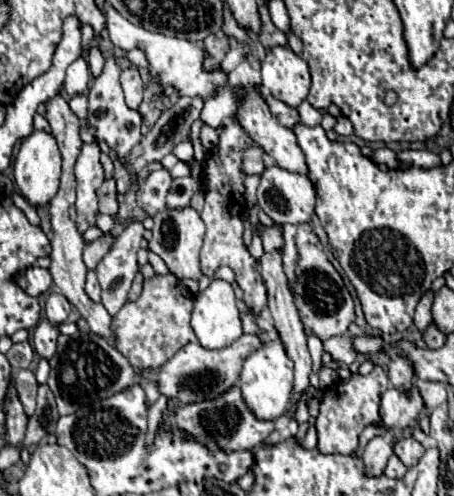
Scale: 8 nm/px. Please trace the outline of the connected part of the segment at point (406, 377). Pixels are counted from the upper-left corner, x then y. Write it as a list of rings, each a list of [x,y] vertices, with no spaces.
[[[401,356],[391,360],[389,362],[389,380],[397,390],[409,392],[413,388],[413,368],[409,366],[409,362],[405,362]]]

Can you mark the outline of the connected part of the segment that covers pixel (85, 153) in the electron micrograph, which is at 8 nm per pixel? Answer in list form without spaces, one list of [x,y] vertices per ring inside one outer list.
[[[99,142],[83,144],[75,164],[75,182],[77,182],[75,208],[77,208],[77,222],[81,230],[87,230],[89,226],[93,226],[93,220],[97,216],[97,206],[99,206],[97,186],[101,186],[103,174],[105,174],[99,156],[101,156]]]

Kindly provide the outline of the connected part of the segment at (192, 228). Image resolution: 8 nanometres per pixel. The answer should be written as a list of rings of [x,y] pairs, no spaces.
[[[189,206],[185,210],[163,210],[155,216],[155,226],[153,226],[153,238],[149,240],[149,248],[163,258],[163,262],[167,264],[167,268],[179,278],[191,278],[191,280],[199,280],[201,274],[201,266],[199,266],[199,252],[203,246],[203,238],[205,238],[205,224],[201,220],[201,216]]]

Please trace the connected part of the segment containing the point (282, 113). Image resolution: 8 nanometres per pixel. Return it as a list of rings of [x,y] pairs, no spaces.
[[[265,96],[265,102],[267,102],[271,114],[273,114],[273,116],[279,120],[279,124],[283,124],[285,128],[289,128],[289,126],[293,126],[293,124],[299,122],[299,112],[293,110],[291,106],[285,106],[285,102],[281,102],[281,100],[273,98],[273,96]]]

